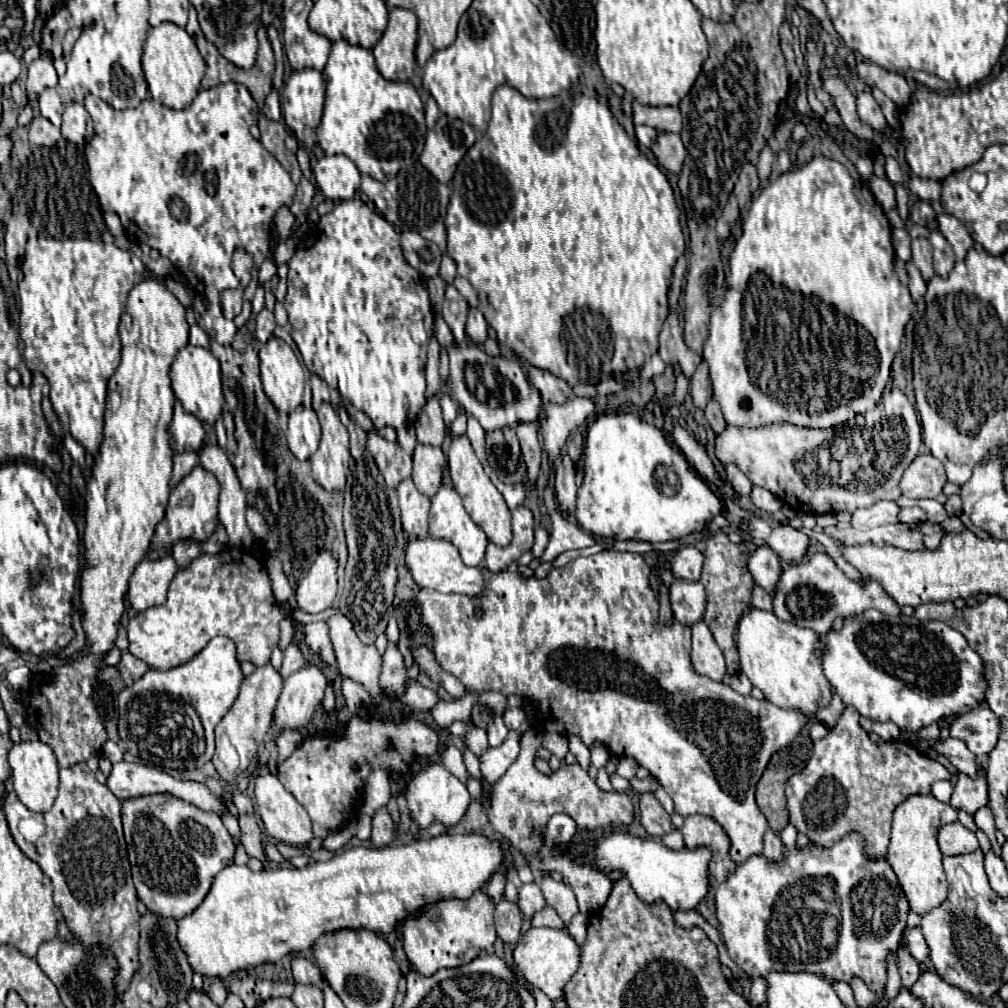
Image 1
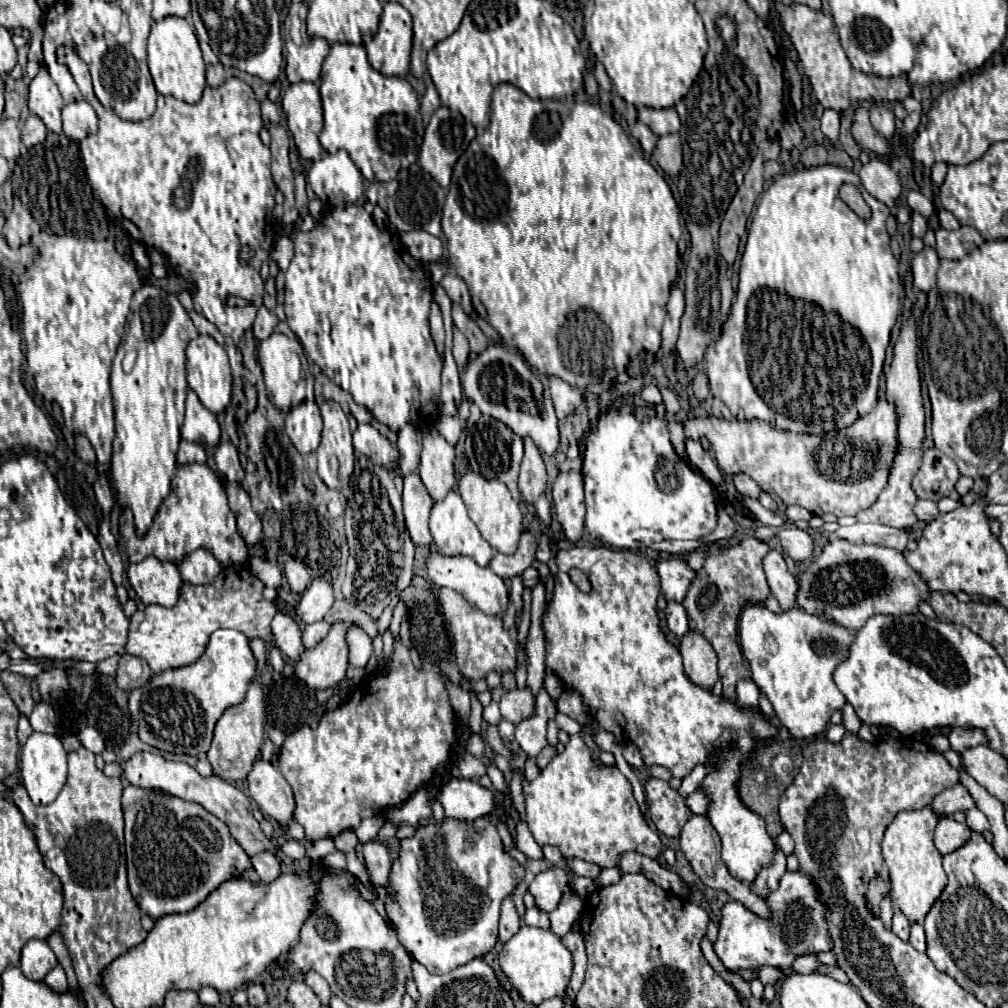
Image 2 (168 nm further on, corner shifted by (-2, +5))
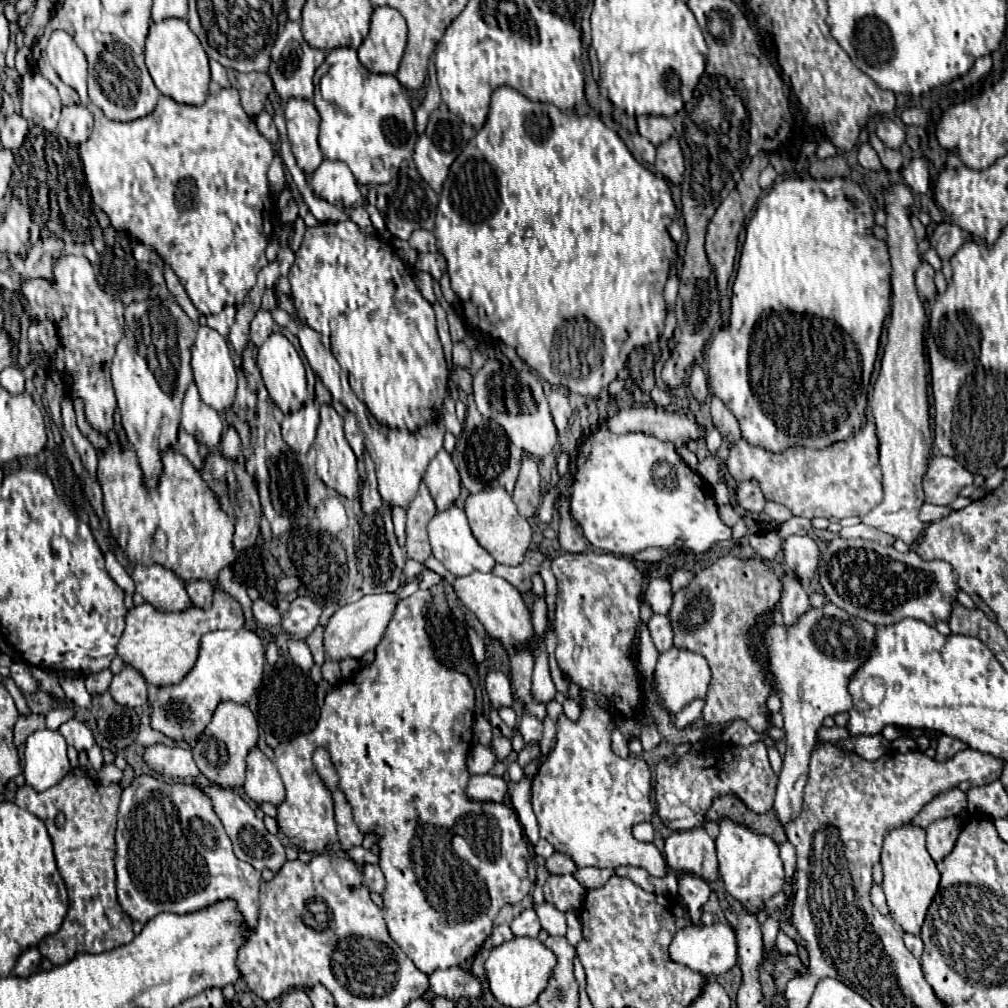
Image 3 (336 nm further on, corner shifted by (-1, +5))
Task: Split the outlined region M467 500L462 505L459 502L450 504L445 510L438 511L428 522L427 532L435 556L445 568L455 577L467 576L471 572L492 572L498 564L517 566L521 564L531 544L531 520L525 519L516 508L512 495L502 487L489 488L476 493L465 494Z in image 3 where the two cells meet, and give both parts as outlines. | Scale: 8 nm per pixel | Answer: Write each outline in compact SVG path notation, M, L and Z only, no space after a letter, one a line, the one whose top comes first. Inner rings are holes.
M502 487L489 488L476 493L465 494L467 500L462 502L465 515L480 546L483 546L496 563L517 566L521 564L531 544L531 520L525 519L516 508L512 495Z
M459 502L450 504L443 511L436 512L433 519L428 522L427 532L432 556L435 556L455 577L467 576L475 571L492 572L493 567L496 566L495 558L473 537L464 507Z

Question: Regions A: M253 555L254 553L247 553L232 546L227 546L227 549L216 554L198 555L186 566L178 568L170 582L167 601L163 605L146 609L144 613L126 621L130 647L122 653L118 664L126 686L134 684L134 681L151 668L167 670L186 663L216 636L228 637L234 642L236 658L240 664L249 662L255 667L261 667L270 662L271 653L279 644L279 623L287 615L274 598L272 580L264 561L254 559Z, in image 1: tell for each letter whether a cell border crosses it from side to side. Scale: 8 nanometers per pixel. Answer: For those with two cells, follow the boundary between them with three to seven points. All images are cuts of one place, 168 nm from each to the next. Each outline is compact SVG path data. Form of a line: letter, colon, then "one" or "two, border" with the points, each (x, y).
A: two, border (127, 650), (141, 660), (144, 660), (151, 667)

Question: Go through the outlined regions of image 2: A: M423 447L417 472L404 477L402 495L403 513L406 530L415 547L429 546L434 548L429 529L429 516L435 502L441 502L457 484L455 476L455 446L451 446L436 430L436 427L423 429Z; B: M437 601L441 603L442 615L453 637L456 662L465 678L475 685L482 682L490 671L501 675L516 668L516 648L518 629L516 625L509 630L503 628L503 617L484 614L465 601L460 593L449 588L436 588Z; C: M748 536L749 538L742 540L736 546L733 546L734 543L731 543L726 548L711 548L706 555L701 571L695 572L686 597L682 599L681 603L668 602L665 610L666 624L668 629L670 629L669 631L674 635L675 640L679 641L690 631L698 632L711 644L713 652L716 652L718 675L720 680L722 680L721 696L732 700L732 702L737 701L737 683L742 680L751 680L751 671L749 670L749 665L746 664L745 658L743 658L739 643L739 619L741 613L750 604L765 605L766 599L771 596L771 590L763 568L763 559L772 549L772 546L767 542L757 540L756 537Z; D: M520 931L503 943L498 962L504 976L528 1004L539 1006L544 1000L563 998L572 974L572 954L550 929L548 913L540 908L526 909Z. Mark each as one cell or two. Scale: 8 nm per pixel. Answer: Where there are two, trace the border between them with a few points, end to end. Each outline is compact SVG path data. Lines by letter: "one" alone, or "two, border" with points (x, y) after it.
A: two, border (417, 472), (427, 493), (435, 501)
B: one
C: two, border (681, 602), (687, 616), (689, 630)
D: two, border (522, 924), (525, 923), (548, 929)

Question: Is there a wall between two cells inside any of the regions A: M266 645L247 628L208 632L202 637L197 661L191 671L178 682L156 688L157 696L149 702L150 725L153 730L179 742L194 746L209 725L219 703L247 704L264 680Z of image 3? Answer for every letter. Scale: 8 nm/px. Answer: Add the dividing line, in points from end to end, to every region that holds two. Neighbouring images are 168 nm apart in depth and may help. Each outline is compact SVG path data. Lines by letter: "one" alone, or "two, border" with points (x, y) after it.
A: one

